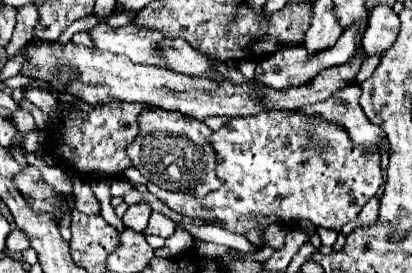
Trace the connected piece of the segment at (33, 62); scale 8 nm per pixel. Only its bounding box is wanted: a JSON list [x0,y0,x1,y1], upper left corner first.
[16,38,364,120]

